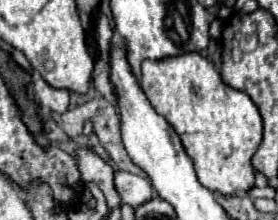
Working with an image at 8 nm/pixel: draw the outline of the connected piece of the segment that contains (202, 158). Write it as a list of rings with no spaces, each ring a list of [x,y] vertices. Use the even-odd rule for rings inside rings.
[[[198,52],[144,60],[140,86],[154,110],[168,120],[190,156],[198,182],[232,196],[254,186],[252,154],[262,140],[262,118],[248,94],[230,88],[220,72]]]

